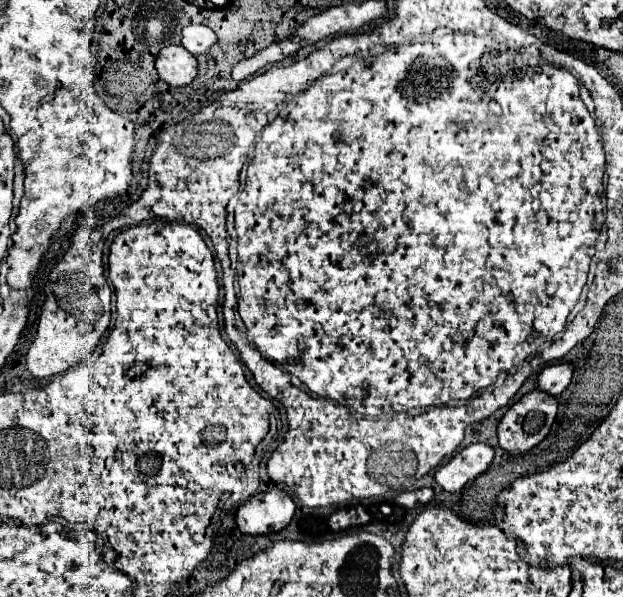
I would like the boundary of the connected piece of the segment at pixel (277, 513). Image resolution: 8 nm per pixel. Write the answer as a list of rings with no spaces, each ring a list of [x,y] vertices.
[[[271,488],[269,492],[251,496],[245,504],[237,510],[237,526],[243,534],[259,536],[259,534],[273,534],[283,530],[295,512],[293,498],[279,490]]]

